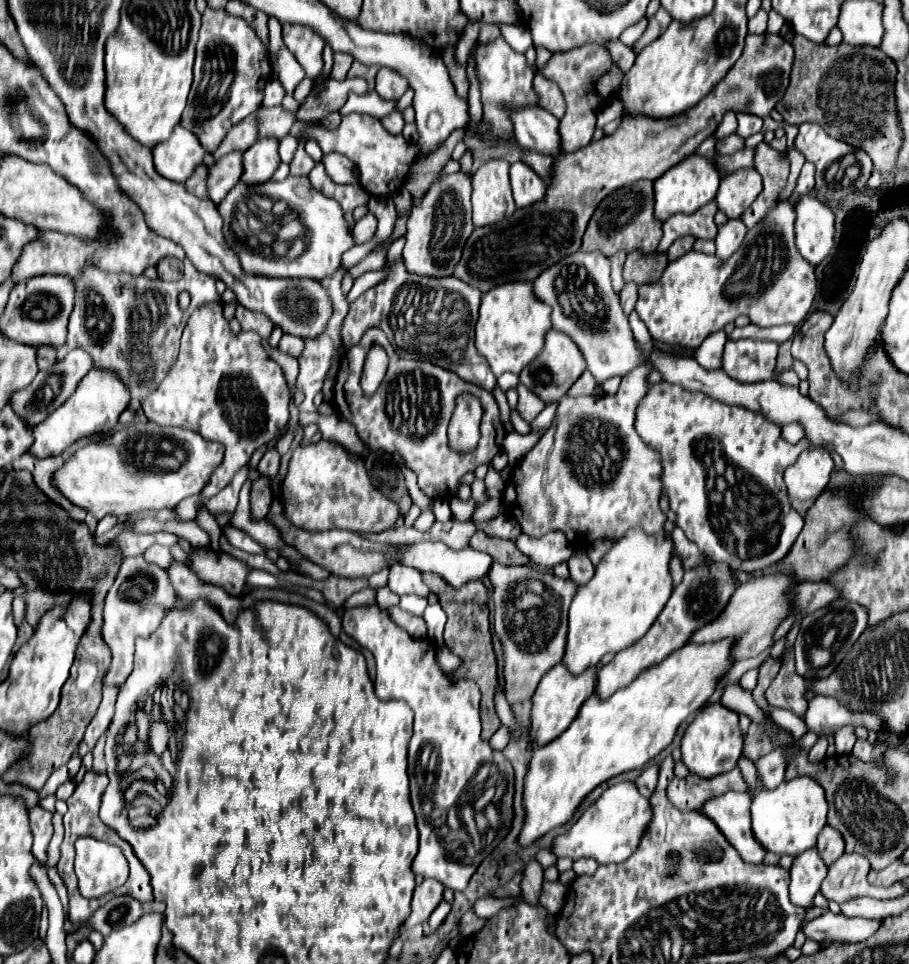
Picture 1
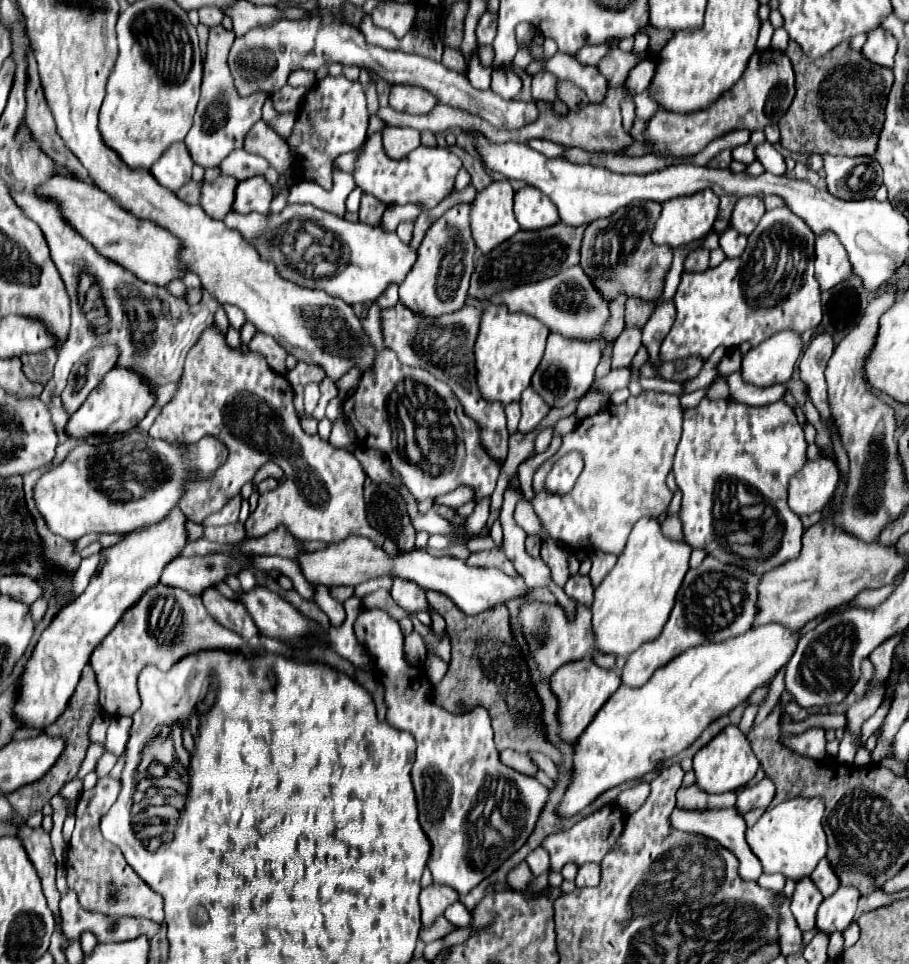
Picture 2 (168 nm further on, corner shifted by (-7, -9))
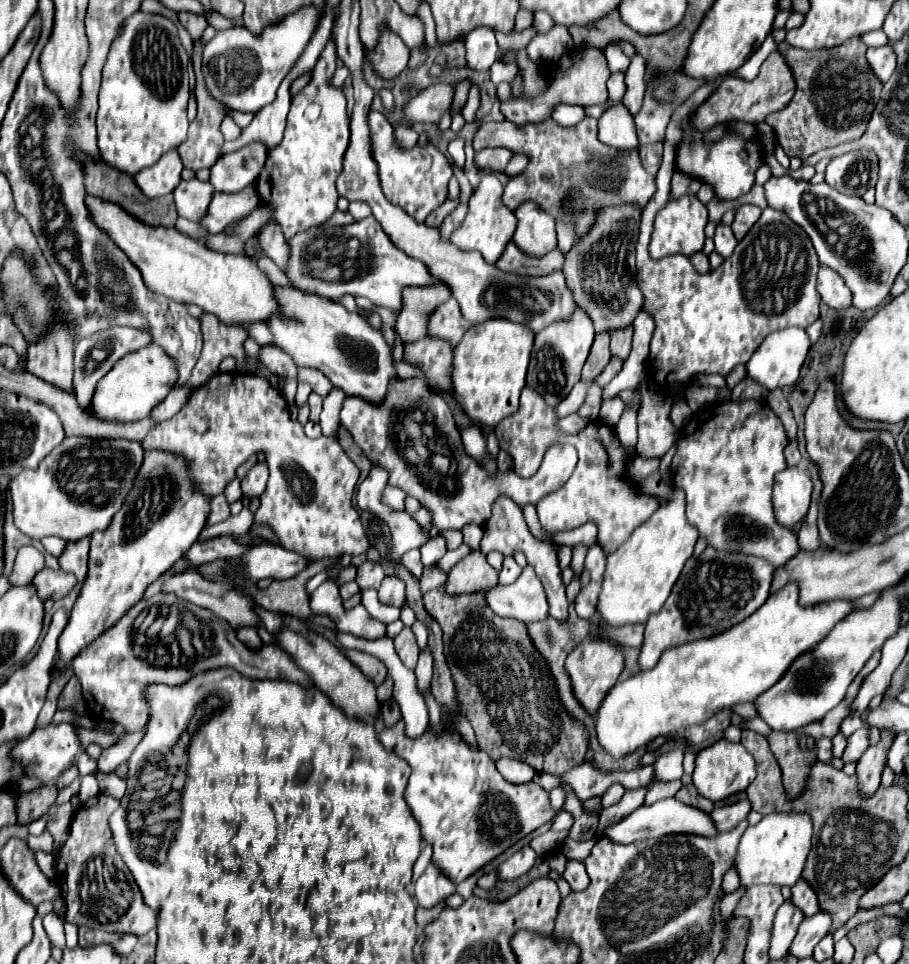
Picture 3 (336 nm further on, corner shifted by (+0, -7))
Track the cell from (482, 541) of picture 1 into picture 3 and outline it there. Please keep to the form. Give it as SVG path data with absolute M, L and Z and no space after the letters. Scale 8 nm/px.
M478 550L464 556L450 572L444 584L444 590L450 596L472 594L486 588L492 588L498 580L498 572L486 562L486 556Z

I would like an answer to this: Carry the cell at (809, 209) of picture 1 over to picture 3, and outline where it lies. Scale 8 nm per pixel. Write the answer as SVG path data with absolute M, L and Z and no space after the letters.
M822 266L818 272L818 294L822 298L824 304L828 304L830 308L836 310L844 310L852 306L852 294L848 290L848 286L844 284L844 280L840 276L836 276L834 270Z

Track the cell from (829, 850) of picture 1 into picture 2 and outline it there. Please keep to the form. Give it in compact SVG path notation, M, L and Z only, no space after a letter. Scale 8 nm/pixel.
M823 858L823 860L819 862L819 866L813 870L811 878L813 878L813 882L817 884L817 888L821 890L821 894L823 894L825 898L831 896L831 894L839 888L839 878L837 878L831 862L827 862L827 858Z

